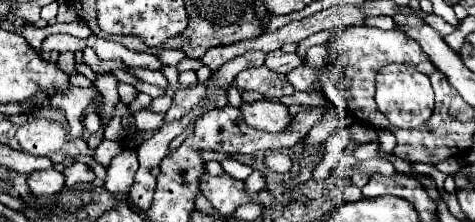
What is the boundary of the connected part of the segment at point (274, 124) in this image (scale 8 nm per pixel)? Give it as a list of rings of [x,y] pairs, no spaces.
[[[267,99],[247,103],[243,101],[239,107],[245,123],[259,131],[283,131],[291,123],[291,115],[283,103],[273,103]]]

